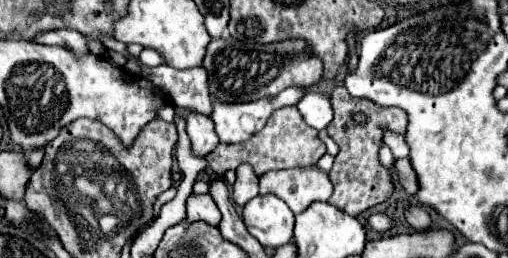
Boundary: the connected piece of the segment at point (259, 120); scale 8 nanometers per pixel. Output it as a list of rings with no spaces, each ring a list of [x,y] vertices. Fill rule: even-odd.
[[[292,87],[276,97],[248,103],[220,103],[218,99],[212,99],[212,121],[220,143],[240,143],[250,139],[264,127],[274,109],[296,105],[304,93],[306,89]]]

